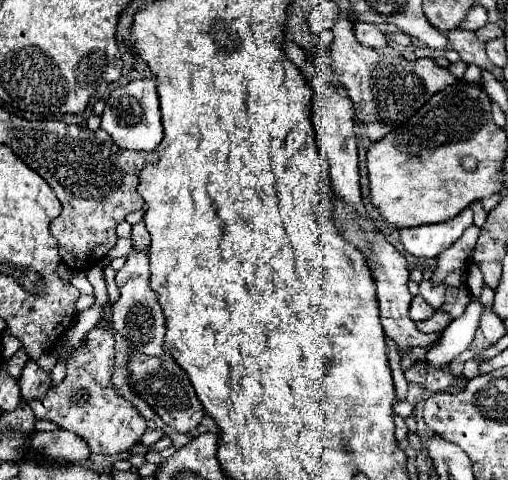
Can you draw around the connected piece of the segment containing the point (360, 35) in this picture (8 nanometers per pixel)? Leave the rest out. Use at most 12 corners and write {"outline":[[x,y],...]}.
{"outline":[[355,24],[355,38],[367,48],[389,40],[375,24]]}

